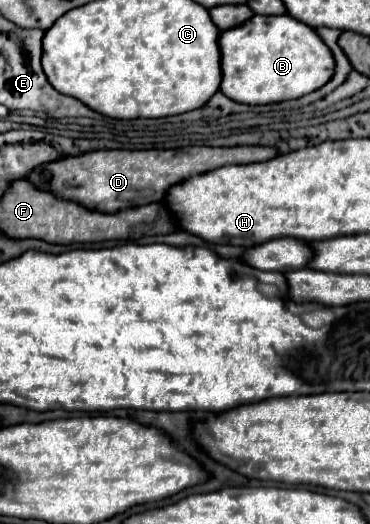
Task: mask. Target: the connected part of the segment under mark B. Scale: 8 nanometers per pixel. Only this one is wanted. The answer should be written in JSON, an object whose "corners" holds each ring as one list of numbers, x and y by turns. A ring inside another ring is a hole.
{"corners":[[253,16,239,28,223,32,221,44,221,92,241,104,273,104,283,100,301,98,323,84,335,74,335,58,319,34,295,20,283,16]]}

